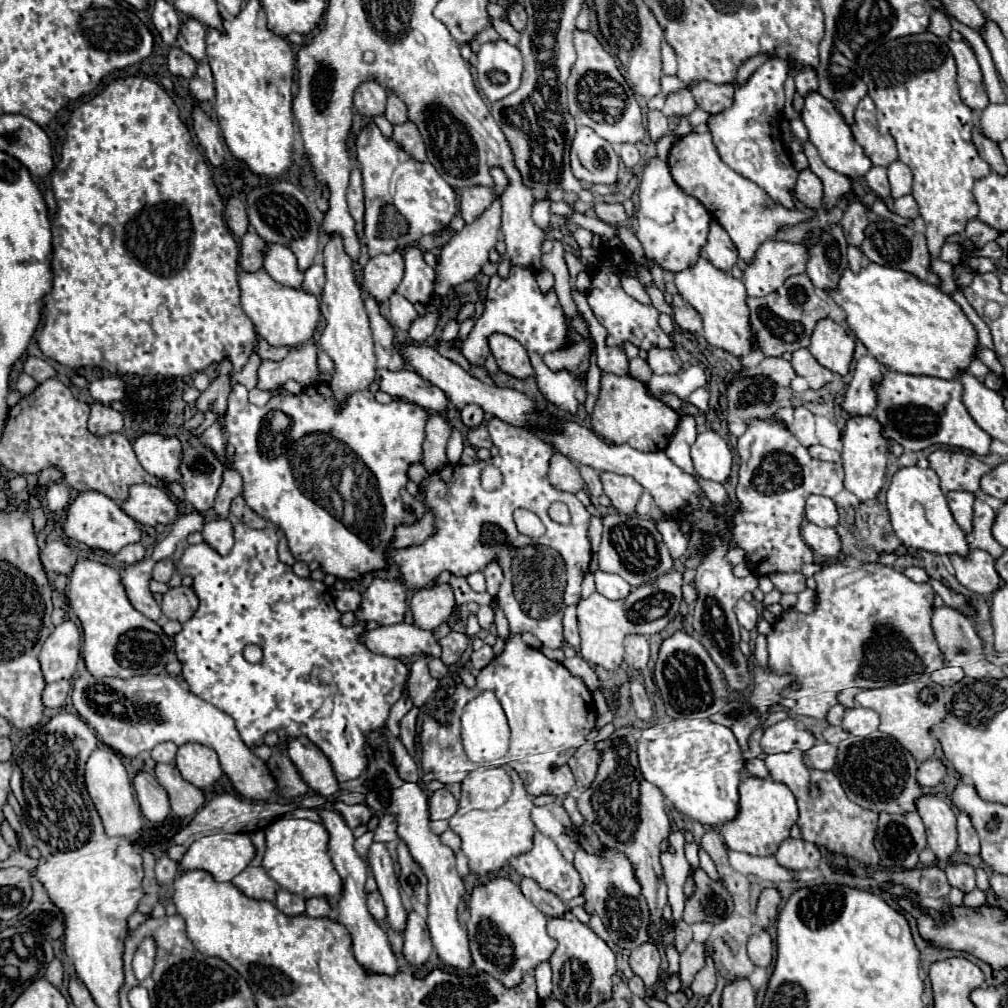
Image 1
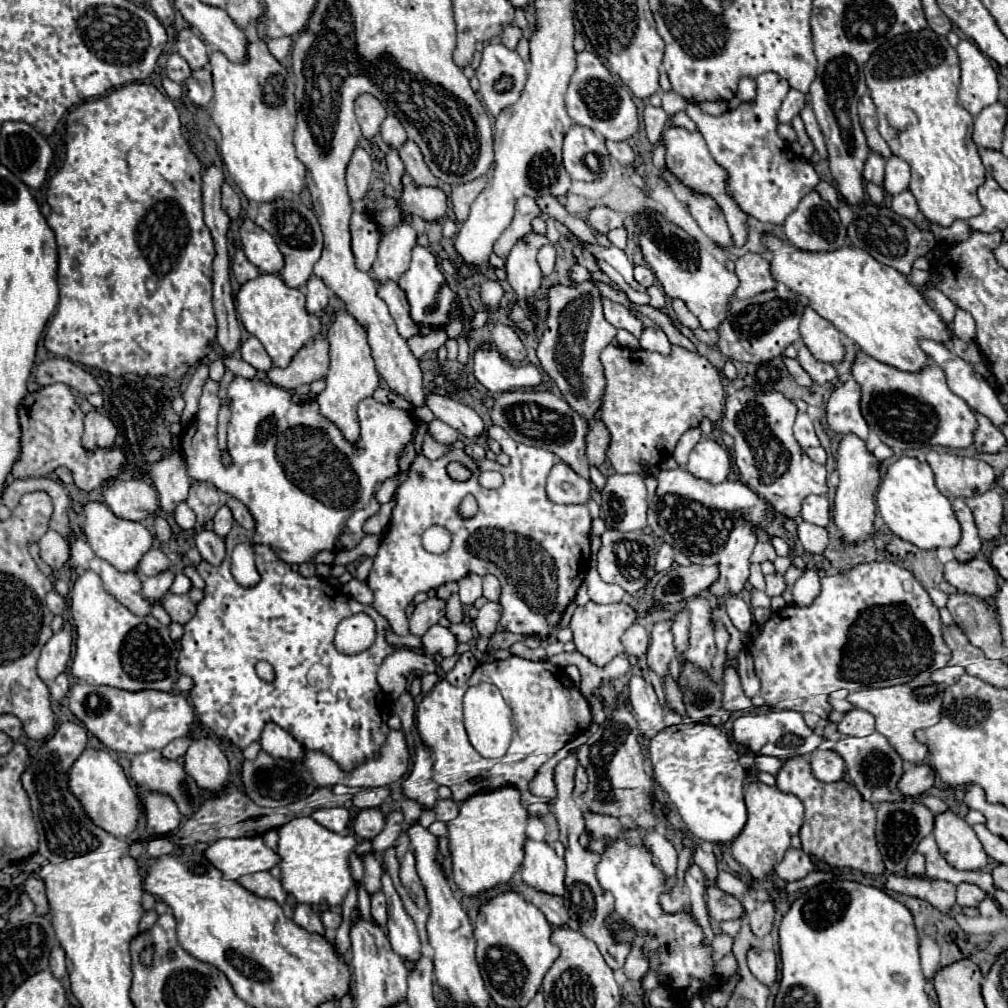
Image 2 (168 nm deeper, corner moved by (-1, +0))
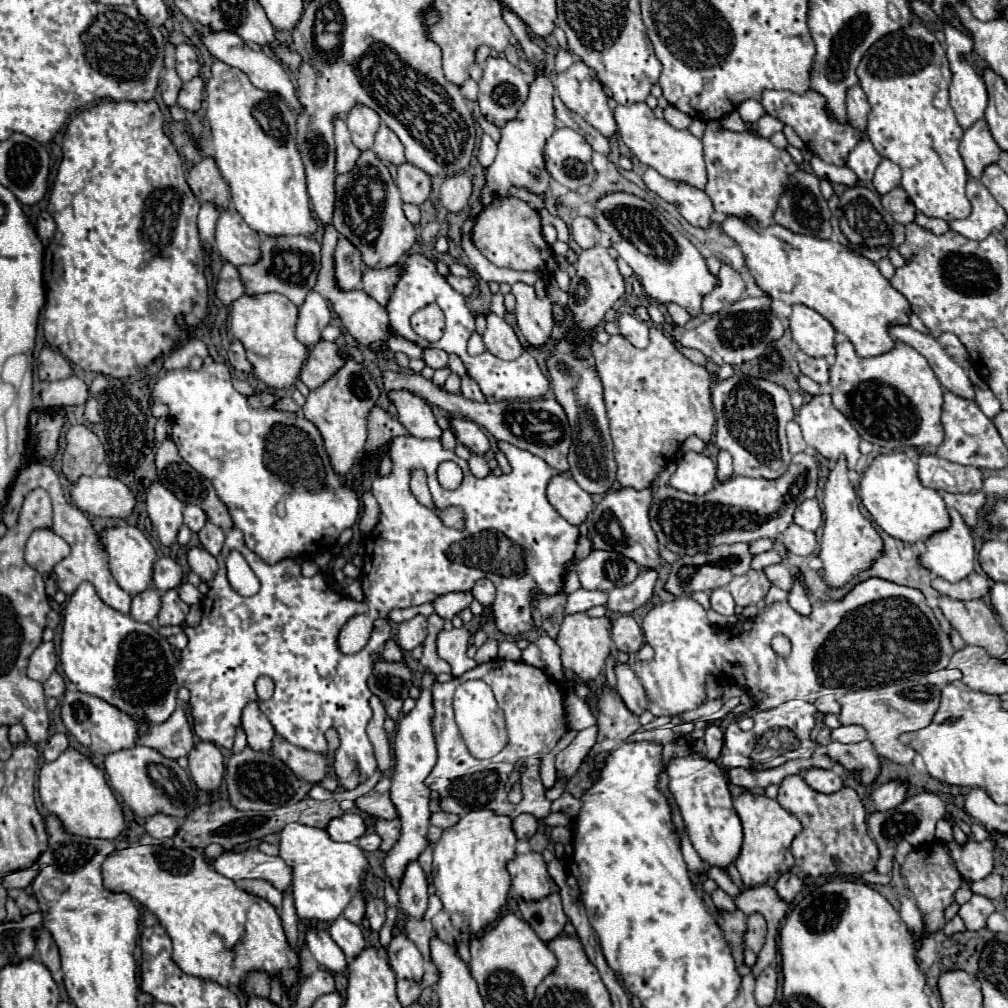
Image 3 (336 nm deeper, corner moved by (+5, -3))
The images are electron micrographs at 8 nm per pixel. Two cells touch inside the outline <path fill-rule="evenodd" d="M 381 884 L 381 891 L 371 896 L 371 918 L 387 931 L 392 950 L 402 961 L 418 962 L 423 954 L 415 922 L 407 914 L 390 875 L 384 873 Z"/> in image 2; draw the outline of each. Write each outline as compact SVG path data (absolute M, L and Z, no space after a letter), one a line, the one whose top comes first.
M384 873L381 879L382 893L387 903L388 921L384 927L392 950L402 958L402 961L418 962L423 958L421 941L414 920L407 914L403 900L394 889L390 875Z
M382 891L375 892L371 896L371 918L380 927L385 927L388 921L387 903L385 894Z

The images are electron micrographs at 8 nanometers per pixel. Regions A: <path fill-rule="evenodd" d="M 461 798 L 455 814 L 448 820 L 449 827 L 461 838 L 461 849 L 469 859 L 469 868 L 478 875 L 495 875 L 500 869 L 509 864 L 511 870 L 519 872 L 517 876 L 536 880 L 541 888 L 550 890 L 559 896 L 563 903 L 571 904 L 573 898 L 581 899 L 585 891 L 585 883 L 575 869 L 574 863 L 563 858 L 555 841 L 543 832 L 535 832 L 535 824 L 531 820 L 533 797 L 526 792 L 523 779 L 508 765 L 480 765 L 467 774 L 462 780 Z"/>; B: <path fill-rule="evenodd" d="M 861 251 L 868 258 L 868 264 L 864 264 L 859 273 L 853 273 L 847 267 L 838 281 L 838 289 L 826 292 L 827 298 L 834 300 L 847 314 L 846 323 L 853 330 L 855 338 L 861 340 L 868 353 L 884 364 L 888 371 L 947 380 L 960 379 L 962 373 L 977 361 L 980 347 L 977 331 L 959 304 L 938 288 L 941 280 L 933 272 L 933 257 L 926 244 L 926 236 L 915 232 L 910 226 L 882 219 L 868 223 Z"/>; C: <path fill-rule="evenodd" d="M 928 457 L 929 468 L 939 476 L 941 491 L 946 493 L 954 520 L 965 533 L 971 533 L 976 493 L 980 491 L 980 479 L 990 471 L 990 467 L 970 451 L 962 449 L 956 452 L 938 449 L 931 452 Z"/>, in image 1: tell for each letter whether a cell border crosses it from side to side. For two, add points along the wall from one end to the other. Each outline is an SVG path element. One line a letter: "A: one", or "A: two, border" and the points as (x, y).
A: two, border (535, 832), (530, 848), (517, 854), (509, 863)
B: two, border (868, 261), (908, 271), (937, 287)
C: two, border (945, 492), (952, 489), (964, 489), (975, 493)

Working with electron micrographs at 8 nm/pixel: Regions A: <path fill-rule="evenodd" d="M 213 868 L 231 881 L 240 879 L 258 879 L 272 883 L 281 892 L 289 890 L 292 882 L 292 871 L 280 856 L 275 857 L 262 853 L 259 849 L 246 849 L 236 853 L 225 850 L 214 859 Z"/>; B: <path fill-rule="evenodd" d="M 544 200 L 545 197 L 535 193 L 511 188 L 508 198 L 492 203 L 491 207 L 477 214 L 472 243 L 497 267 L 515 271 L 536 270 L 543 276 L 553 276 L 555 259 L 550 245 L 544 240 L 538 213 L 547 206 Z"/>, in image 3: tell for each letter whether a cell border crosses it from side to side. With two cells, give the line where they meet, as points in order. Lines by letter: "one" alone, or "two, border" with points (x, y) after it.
A: one
B: two, border (509, 196), (516, 196), (525, 200), (538, 211)

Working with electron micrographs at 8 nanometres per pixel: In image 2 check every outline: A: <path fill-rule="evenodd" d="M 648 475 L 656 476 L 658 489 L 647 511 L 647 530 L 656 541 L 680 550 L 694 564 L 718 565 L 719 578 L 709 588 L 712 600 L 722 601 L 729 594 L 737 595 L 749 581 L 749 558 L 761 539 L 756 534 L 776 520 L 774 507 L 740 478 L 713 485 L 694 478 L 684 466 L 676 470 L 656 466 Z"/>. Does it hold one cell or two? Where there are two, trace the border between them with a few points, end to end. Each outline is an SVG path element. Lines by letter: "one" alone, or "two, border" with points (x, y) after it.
A: one

